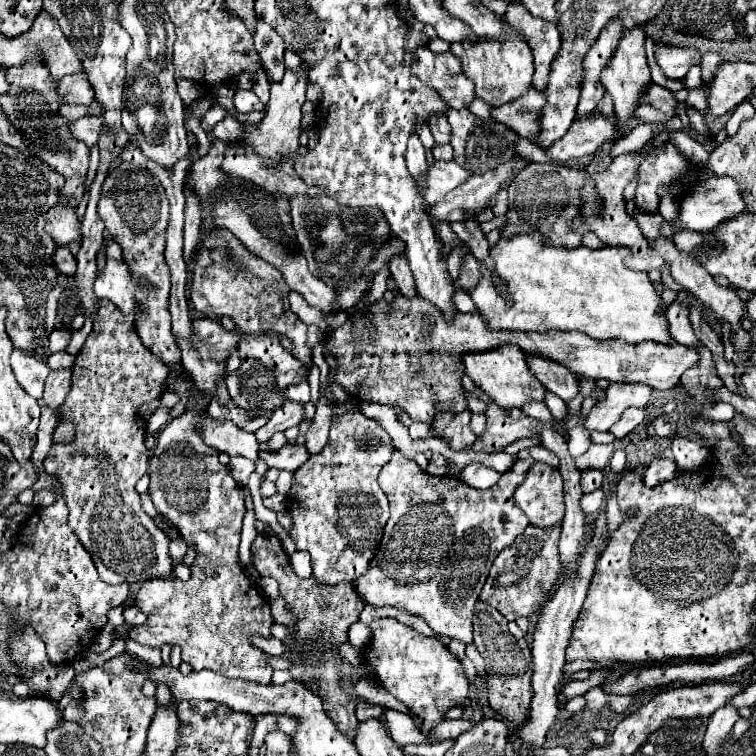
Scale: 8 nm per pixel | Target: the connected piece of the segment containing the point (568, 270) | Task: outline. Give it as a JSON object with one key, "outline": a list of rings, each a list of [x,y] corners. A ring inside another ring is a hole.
{"outline":[[[541,235],[501,237],[489,249],[493,269],[479,261],[481,279],[469,293],[479,315],[491,329],[519,331],[581,331],[597,341],[625,339],[627,343],[655,341],[671,343],[665,315],[657,315],[661,297],[647,273],[631,271],[623,265],[627,247],[553,247],[545,245]],[[493,277],[505,283],[509,297],[497,293]]]}

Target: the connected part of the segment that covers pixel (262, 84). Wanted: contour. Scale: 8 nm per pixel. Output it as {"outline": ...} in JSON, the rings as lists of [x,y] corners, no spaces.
{"outline":[[[257,71],[255,73],[255,87],[253,87],[253,91],[261,99],[261,103],[269,101],[269,81],[267,81],[265,71]]]}

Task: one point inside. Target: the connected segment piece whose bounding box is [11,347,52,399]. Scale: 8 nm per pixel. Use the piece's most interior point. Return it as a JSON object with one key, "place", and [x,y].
{"place":[31,374]}

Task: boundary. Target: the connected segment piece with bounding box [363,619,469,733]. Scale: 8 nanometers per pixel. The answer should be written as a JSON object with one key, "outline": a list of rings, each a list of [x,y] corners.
{"outline":[[[379,619],[371,625],[373,639],[363,649],[363,663],[373,669],[375,679],[417,717],[423,719],[423,733],[443,721],[445,713],[461,705],[469,691],[469,679],[461,661],[433,637],[425,637],[395,619]]]}

